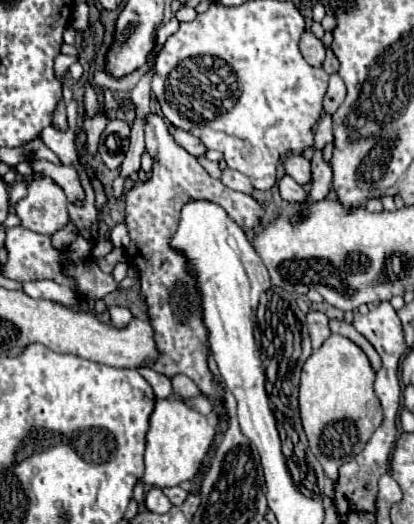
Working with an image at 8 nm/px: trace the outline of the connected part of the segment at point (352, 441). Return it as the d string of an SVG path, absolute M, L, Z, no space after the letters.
M331 334L319 350L315 350L301 372L299 410L309 448L321 462L325 474L337 480L341 464L351 462L383 420L379 398L373 392L375 370L367 354L349 338Z

